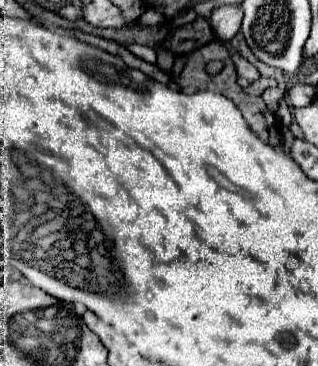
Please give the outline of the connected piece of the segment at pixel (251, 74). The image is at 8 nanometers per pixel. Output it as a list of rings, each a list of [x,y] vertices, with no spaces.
[[[232,51],[232,55],[230,55],[232,59],[234,59],[234,65],[236,65],[236,73],[238,73],[238,77],[244,77],[244,79],[248,79],[250,83],[252,81],[256,81],[258,77],[260,77],[260,73],[258,73],[258,69],[252,65],[252,63],[248,63],[240,53],[236,53],[236,51]]]

